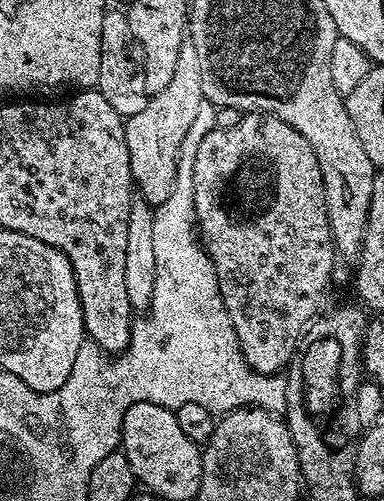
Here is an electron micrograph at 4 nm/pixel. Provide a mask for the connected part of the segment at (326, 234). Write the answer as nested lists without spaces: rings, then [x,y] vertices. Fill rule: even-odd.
[[[248,112],[241,118],[244,119],[241,122],[234,123],[233,126],[221,125],[219,128],[210,131],[202,140],[202,144],[198,144],[198,152],[191,159],[193,180],[204,182],[204,186],[198,187],[196,194],[194,193],[198,241],[214,264],[214,272],[220,281],[222,300],[226,304],[226,312],[232,321],[236,340],[240,345],[240,352],[244,355],[244,363],[249,370],[259,374],[279,374],[292,361],[292,355],[295,354],[304,331],[325,309],[324,301],[328,298],[328,285],[332,282],[332,269],[336,266],[338,251],[336,243],[332,241],[332,229],[330,228],[330,220],[326,212],[326,200],[324,199],[322,172],[318,168],[314,148],[310,148],[306,139],[294,128],[290,128],[290,124],[278,120],[272,114]]]

